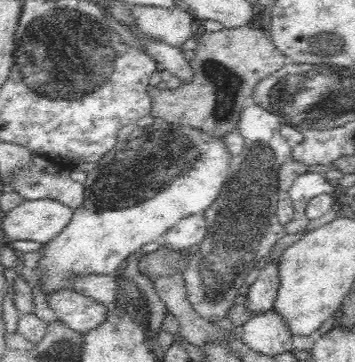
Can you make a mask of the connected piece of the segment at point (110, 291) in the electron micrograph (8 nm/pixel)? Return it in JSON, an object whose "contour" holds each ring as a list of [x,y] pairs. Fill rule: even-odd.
{"contour":[[[86,274],[86,276],[72,278],[72,288],[107,308],[114,308],[119,300],[116,281],[113,276]]]}

